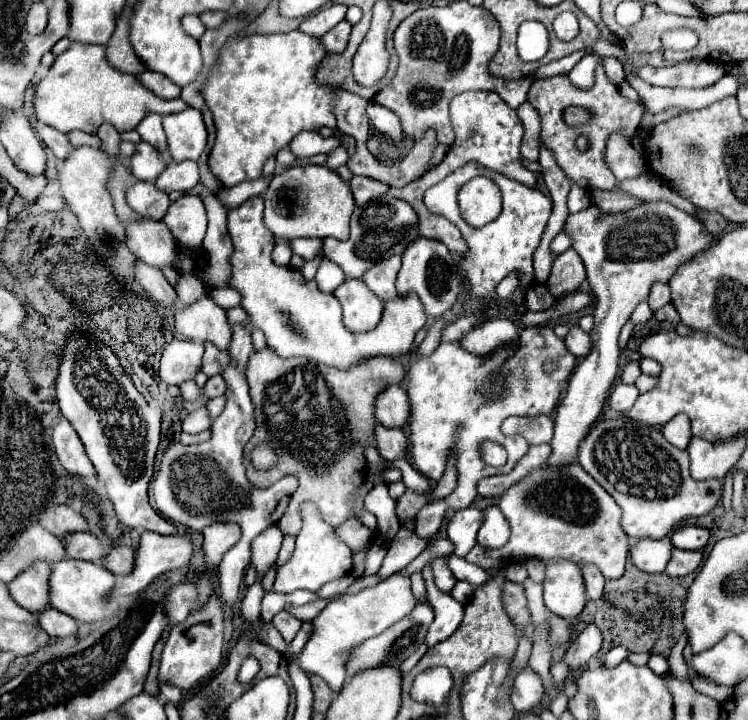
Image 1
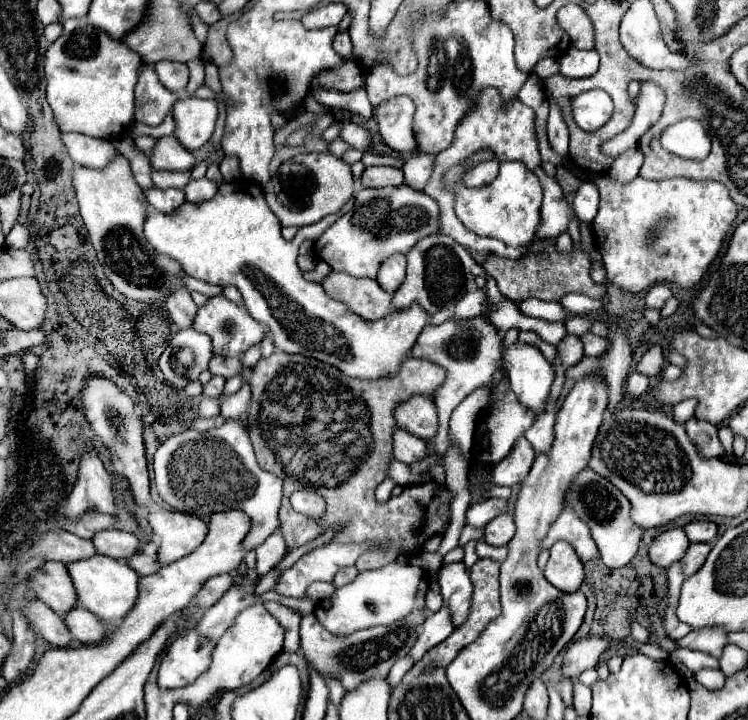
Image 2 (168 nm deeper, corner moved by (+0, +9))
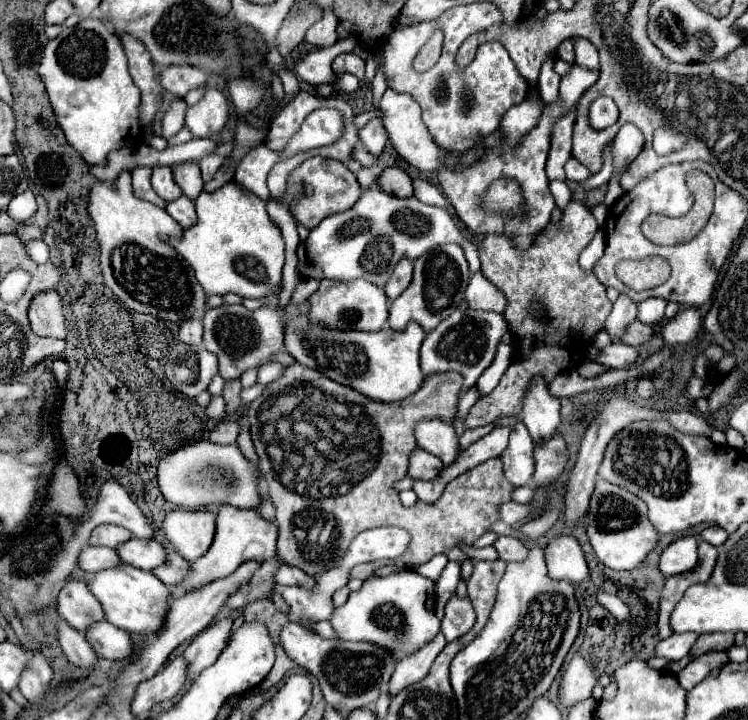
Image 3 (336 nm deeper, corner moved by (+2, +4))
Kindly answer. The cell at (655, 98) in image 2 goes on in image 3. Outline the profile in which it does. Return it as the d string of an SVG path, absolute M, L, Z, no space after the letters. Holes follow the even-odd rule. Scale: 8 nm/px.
M607 147L607 153L605 153L605 163L603 163L603 169L599 171L599 173L595 173L595 175L591 175L591 179L587 179L587 181L583 181L583 183L579 183L583 189L597 189L597 187L601 187L601 185L605 185L607 183L607 179L611 179L611 173L613 173L613 169L611 169L611 147Z

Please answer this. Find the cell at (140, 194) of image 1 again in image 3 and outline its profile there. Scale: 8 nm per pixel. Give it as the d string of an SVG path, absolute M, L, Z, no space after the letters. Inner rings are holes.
M185 195L183 197L179 197L177 201L171 201L171 203L167 203L167 213L183 227L183 229L187 229L187 227L193 227L195 223L197 223L197 215L195 215L195 207L193 207L193 201L191 199L187 199Z

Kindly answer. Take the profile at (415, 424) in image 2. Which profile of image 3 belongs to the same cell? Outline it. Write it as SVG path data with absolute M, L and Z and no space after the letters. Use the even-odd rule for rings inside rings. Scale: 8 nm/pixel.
M439 419L421 421L415 427L415 439L421 449L437 455L445 465L455 463L455 459L459 457L459 435L455 433L455 427L451 423Z

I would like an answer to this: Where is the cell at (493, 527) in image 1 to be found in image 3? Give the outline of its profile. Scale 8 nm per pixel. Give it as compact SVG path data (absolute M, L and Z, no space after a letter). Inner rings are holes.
M499 537L495 549L503 561L523 561L527 557L527 547L513 537Z

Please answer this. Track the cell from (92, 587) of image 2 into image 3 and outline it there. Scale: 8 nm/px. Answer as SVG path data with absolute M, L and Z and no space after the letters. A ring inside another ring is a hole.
M131 565L105 569L89 577L89 589L101 601L107 621L113 623L115 627L137 635L155 635L155 631L163 629L163 619L167 617L171 589L163 581L159 581L153 573L147 573Z

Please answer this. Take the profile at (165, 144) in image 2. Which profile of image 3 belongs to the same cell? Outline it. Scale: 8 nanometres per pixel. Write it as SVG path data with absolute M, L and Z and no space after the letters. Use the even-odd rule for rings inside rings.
M181 163L179 167L173 167L175 183L181 187L183 195L189 199L197 199L199 193L203 191L203 179L201 179L201 169L197 163Z

